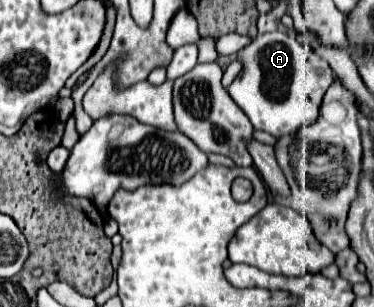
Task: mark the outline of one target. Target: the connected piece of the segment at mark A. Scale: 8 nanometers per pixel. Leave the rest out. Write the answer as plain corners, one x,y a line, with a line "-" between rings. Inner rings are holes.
276,30
270,34
256,36
254,42
242,50
242,60
244,60
244,68
236,76
236,80
228,86
228,94
246,112
246,116
250,118
256,130
262,130
272,134
274,138
280,138
286,134
294,134
294,130
300,130
302,126
310,126
318,120
322,98
332,82
332,68
328,62
318,58
308,44
300,44
296,38

